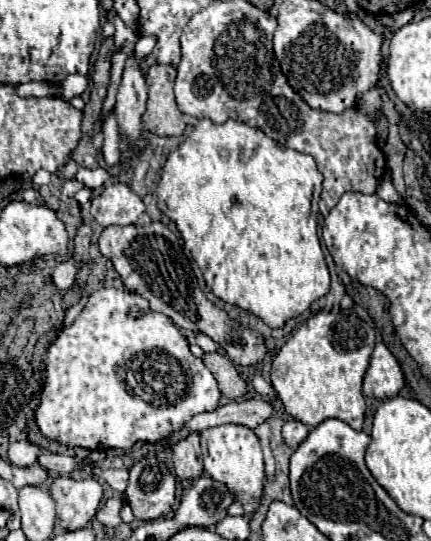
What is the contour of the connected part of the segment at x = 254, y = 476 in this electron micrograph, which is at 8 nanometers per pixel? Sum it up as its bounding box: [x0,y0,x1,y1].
[200,424,264,514]

